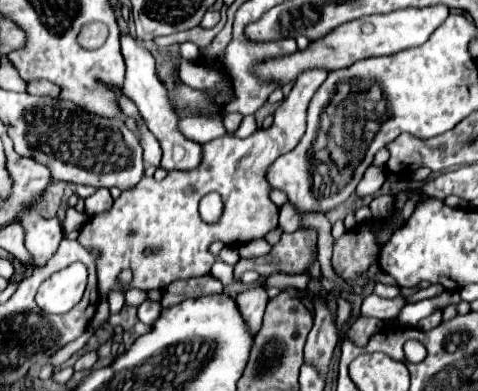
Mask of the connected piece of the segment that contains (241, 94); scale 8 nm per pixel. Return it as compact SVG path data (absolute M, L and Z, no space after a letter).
M235 30L233 32L233 40L231 44L227 46L225 50L225 58L227 58L227 72L232 79L232 85L234 92L237 92L237 98L235 102L227 104L225 106L225 112L239 112L243 116L247 114L255 114L267 100L267 96L279 88L279 82L277 80L271 80L269 78L269 84L267 80L261 82L261 80L255 80L255 76L251 74L251 68L257 64L257 62L263 62L263 60L275 60L275 58L281 58L281 56L289 56L289 54L295 54L297 52L297 44L295 40L279 40L279 42L269 42L269 44L253 44L249 40L245 40L245 34L241 30Z

